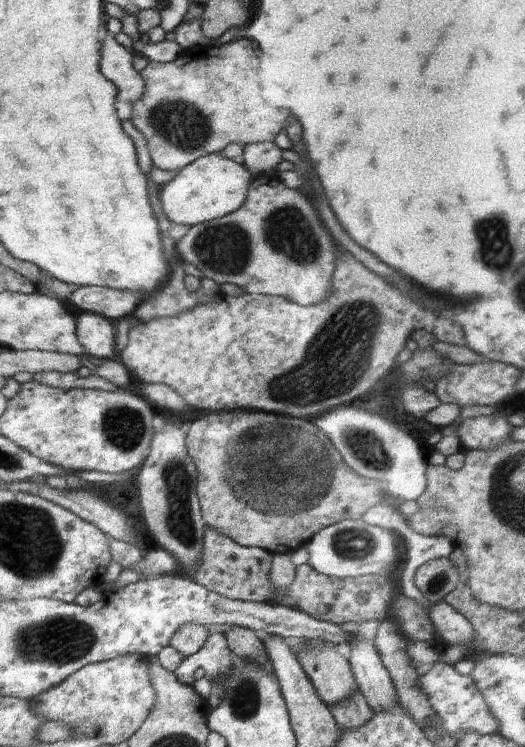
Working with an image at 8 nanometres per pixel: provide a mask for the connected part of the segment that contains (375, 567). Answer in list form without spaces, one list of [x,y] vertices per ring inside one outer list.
[[[361,518],[341,520],[323,528],[305,544],[308,548],[307,563],[316,572],[336,578],[354,578],[362,575],[378,575],[379,573],[389,576],[390,572],[395,569],[394,562],[396,562],[397,557],[396,542],[397,537],[395,533],[387,528],[366,524]]]

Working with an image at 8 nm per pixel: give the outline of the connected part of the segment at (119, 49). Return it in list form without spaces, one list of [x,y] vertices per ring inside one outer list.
[[[108,32],[106,36],[106,56],[102,56],[102,72],[110,76],[117,88],[117,100],[137,103],[144,94],[143,76],[132,65],[133,50],[120,45],[115,36]]]

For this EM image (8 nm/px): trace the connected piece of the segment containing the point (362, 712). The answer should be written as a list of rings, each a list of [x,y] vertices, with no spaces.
[[[359,690],[350,699],[333,705],[331,713],[340,730],[344,731],[359,729],[373,717],[373,710]]]

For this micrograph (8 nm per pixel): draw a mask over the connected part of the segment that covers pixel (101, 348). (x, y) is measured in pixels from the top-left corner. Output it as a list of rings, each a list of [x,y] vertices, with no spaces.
[[[82,312],[78,316],[77,335],[85,348],[85,355],[102,360],[114,356],[115,323],[98,313]]]

